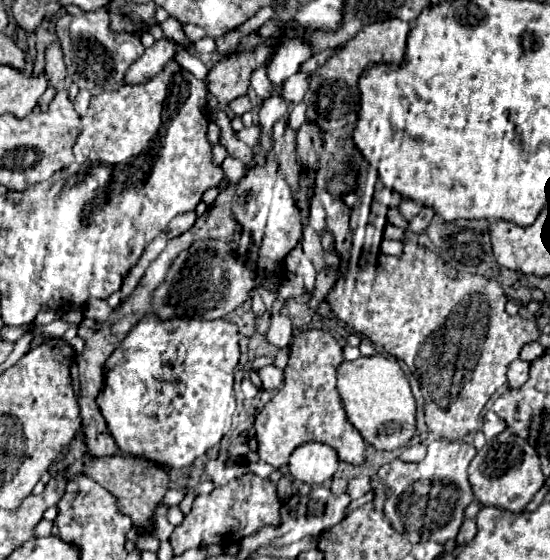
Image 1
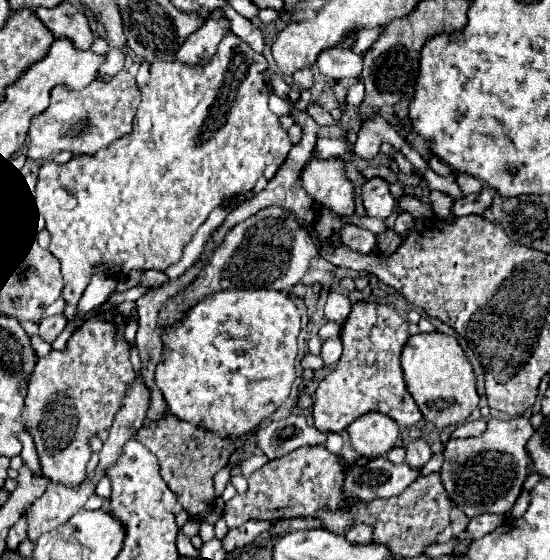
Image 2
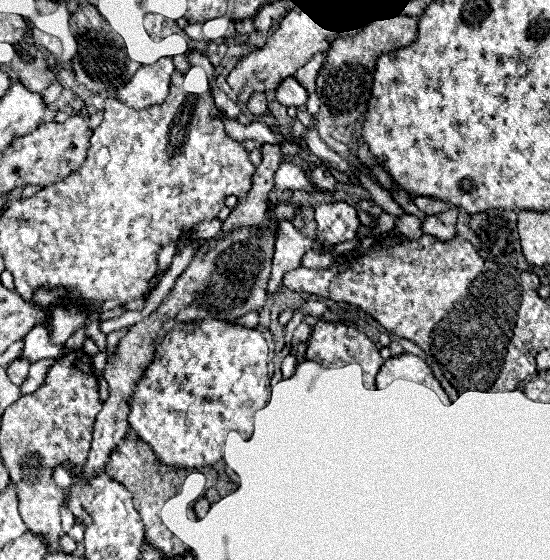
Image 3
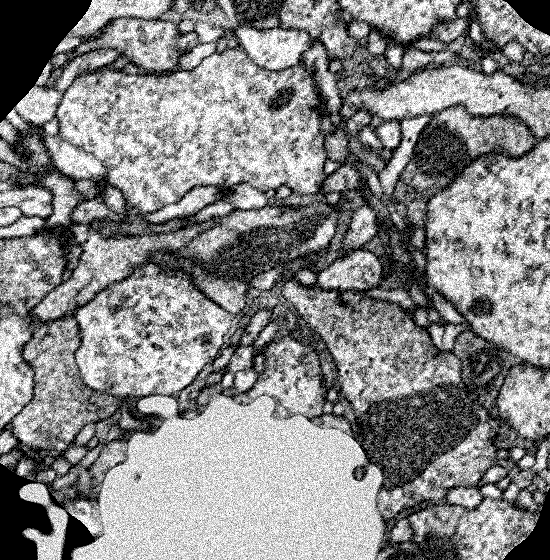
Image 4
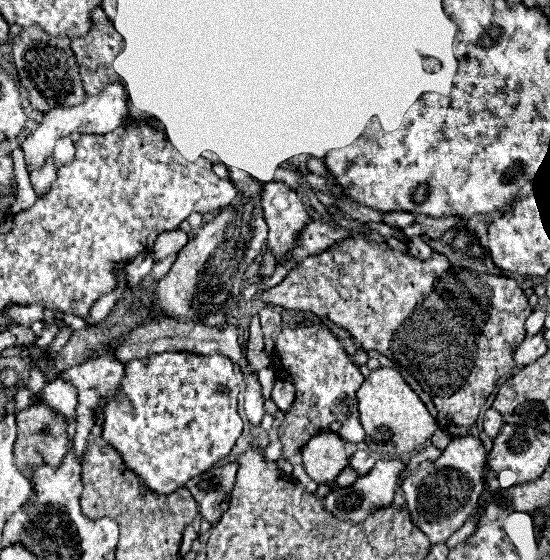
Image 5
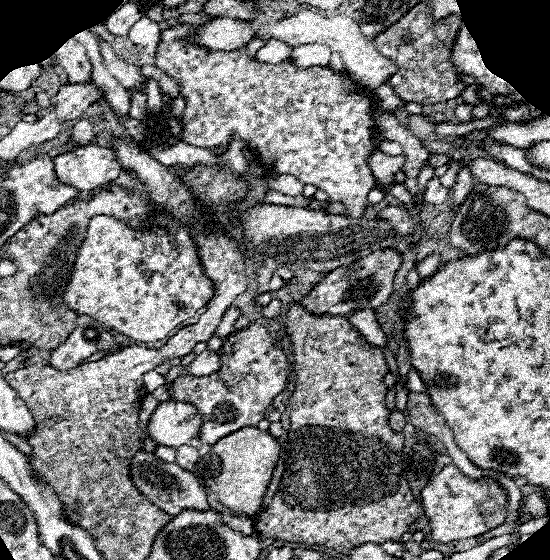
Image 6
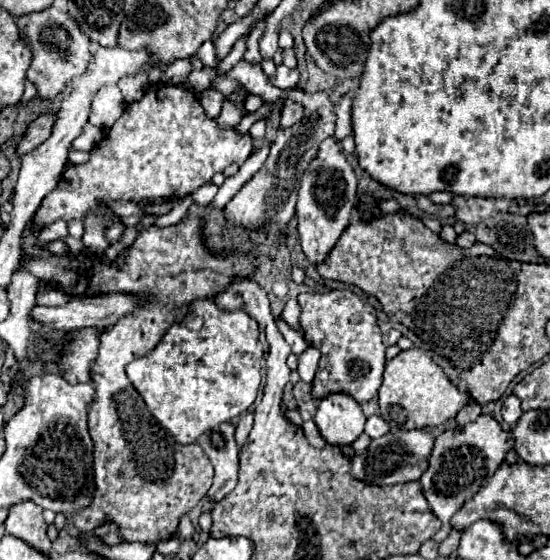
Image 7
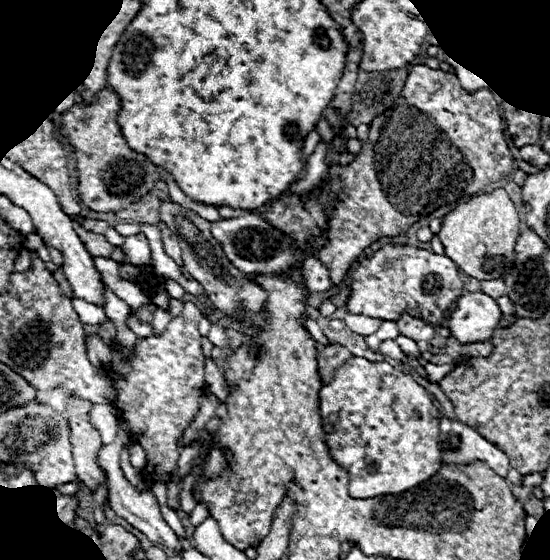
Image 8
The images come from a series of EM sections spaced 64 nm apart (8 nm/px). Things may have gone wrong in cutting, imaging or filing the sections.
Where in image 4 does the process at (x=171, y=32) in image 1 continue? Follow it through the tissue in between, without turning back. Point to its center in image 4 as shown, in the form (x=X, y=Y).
(x=358, y=31)

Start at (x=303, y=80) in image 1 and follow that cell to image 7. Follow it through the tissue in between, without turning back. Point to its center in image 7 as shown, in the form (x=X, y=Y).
(x=284, y=79)

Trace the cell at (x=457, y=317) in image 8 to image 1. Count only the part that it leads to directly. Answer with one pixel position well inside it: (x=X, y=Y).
(x=314, y=464)

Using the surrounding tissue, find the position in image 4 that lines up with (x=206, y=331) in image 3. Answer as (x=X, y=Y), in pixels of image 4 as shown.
(x=189, y=284)

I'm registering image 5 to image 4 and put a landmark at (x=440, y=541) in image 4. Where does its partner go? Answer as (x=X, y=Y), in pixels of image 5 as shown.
(x=533, y=407)

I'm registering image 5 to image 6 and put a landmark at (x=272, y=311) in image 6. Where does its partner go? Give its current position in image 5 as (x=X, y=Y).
(x=270, y=314)

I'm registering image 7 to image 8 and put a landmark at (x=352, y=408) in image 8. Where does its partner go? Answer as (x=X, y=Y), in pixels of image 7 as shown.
(x=209, y=337)

